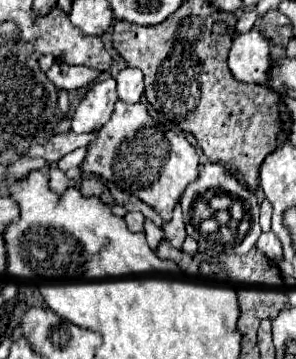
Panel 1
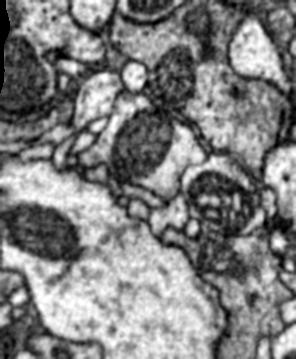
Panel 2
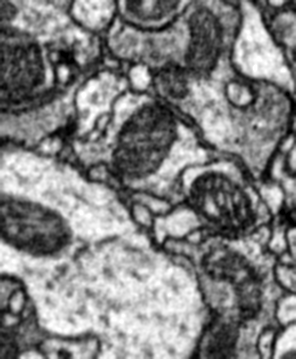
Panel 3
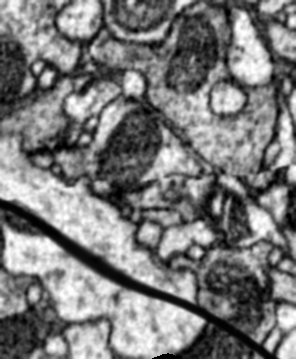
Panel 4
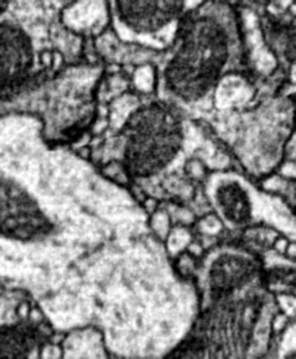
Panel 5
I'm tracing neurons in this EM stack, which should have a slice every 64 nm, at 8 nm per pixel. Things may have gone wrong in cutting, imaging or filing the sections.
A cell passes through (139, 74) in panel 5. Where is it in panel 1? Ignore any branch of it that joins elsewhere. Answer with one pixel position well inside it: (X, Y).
(130, 83)

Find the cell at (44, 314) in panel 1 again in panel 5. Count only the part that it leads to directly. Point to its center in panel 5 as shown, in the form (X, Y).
(83, 355)

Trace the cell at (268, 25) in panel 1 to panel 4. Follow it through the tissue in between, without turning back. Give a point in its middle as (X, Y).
(288, 45)

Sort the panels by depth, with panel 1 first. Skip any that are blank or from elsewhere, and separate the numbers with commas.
1, 2, 3, 4, 5

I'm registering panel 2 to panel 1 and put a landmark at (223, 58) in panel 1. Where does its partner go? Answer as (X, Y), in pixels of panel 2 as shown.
(223, 49)

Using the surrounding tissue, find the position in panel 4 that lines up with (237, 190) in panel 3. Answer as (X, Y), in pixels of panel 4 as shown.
(238, 200)

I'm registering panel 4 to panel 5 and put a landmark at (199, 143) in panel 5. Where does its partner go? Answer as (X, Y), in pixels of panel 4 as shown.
(177, 154)

